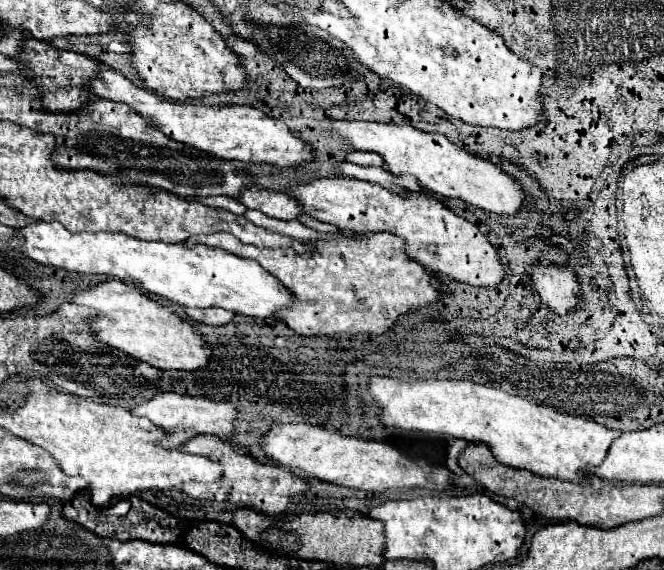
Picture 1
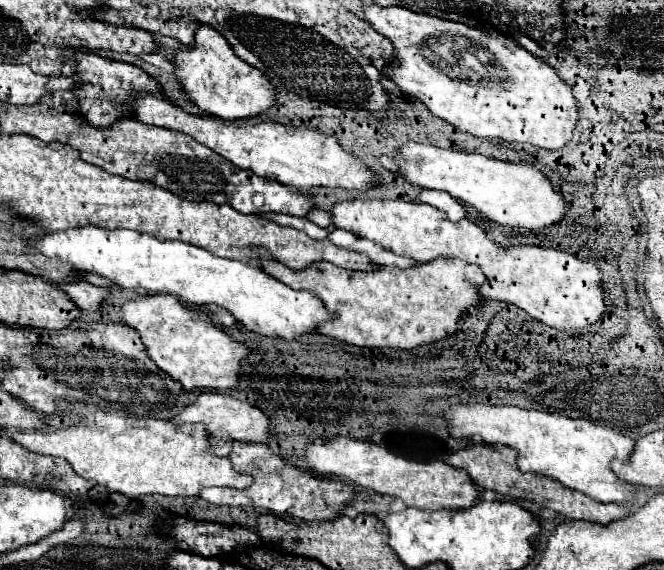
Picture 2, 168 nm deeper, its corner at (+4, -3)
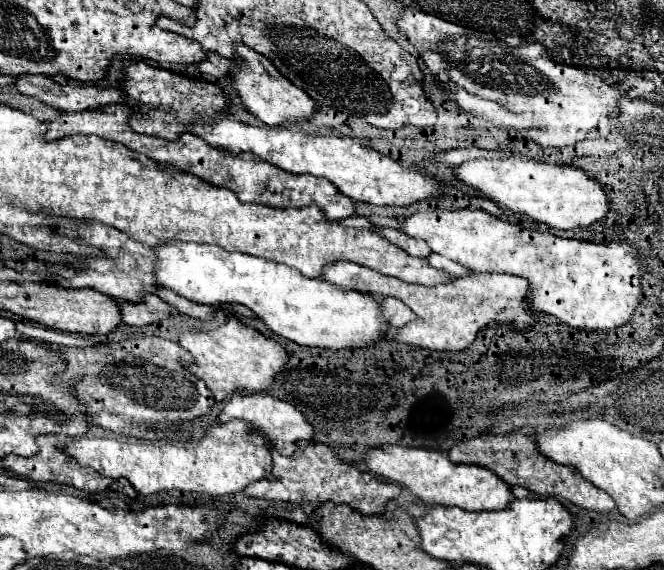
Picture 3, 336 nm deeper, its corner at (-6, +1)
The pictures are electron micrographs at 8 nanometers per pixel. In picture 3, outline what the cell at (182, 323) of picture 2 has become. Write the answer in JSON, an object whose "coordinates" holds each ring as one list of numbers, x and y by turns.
{"coordinates":[[228,315,228,321,212,331,182,331,178,335,178,343,194,359,192,365,186,363,186,367,206,383,216,401,222,401,232,393,258,393,268,389,274,381,274,375,284,367,288,359,286,351,274,339,268,339,256,329,242,325,234,315]]}

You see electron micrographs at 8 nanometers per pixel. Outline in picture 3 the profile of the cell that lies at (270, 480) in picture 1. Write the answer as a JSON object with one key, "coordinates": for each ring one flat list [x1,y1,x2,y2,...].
{"coordinates":[[306,441,306,447,298,447,294,455,282,457,280,453,272,453,274,459,274,479,262,479,258,483,248,485,242,493,248,497,258,497,258,499,270,499,270,501,286,501,286,503,302,503,302,501,312,501,312,503,324,503,324,501,334,501,334,505,350,505,352,509,368,515,368,513,382,513,384,505,390,499,396,499,400,495,400,487,394,483,388,483,384,479,376,479,370,473,360,471,358,467,340,461,330,447,322,443,310,443]]}

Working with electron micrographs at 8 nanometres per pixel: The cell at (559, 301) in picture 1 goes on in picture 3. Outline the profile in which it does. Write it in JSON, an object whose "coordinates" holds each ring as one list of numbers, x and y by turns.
{"coordinates":[[424,209,408,217,398,217,400,231,408,237,428,243,432,253,448,257,472,271,498,271,524,277,530,283,530,307,540,313,548,313,562,323,578,329,616,329,630,321,636,305,640,303,640,269,636,251,626,243,588,243,578,239,564,239,550,233,530,231,520,225,510,225,486,211,474,209]]}

